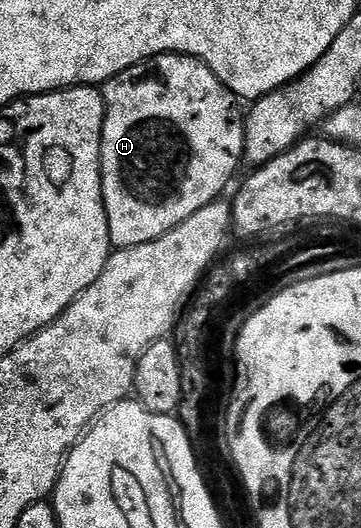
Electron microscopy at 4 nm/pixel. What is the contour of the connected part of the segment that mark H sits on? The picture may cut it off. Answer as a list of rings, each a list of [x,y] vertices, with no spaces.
[[[157,55],[155,59],[148,59],[145,63],[134,65],[122,73],[118,73],[113,79],[109,79],[107,83],[103,84],[102,94],[104,97],[104,128],[102,129],[102,149],[100,150],[100,176],[102,177],[104,208],[113,248],[137,247],[146,245],[155,239],[161,239],[170,229],[182,225],[182,221],[186,221],[186,217],[198,213],[198,209],[217,202],[223,196],[220,194],[227,189],[228,182],[235,177],[236,170],[242,167],[246,115],[242,110],[241,100],[237,99],[235,93],[201,59],[192,59],[188,55]]]

